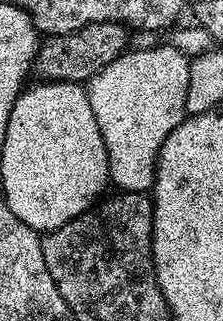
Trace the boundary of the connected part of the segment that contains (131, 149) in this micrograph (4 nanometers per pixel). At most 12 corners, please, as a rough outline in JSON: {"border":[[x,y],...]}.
{"border":[[125,51],[88,80],[108,177],[151,192],[190,59]]}

